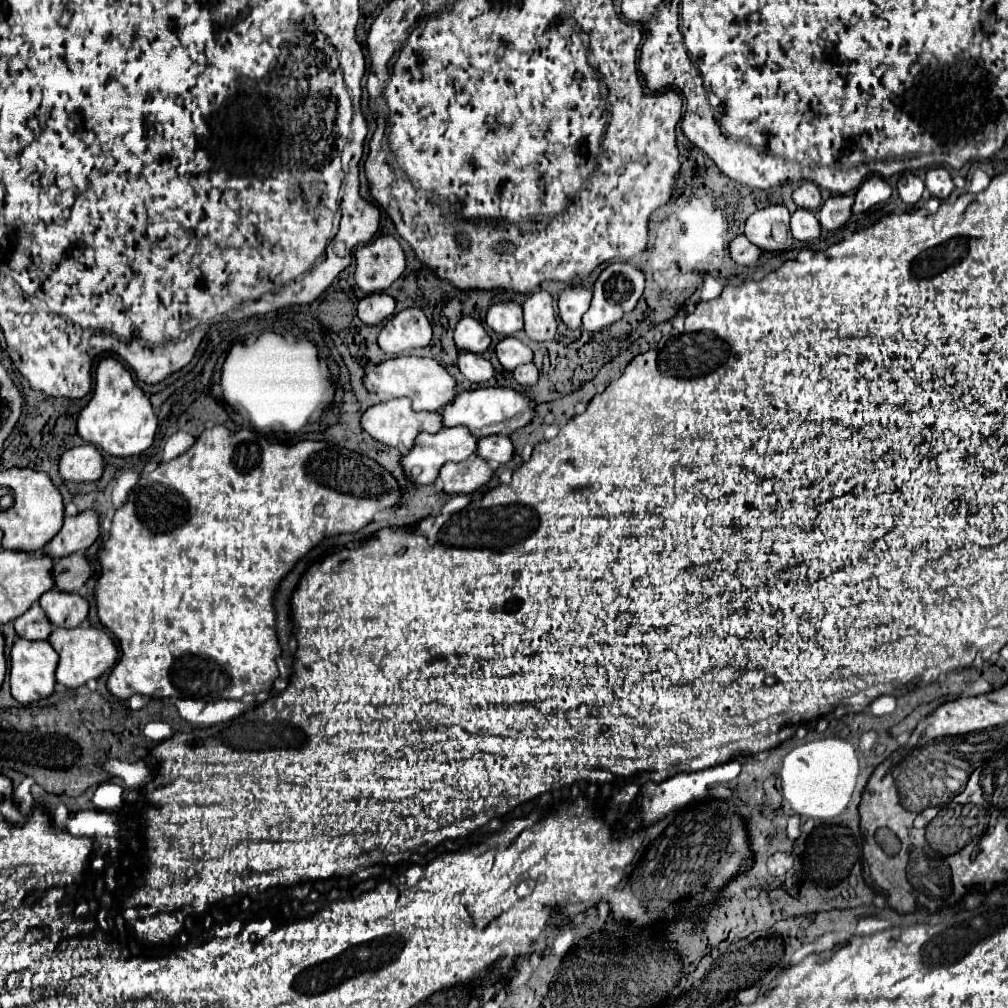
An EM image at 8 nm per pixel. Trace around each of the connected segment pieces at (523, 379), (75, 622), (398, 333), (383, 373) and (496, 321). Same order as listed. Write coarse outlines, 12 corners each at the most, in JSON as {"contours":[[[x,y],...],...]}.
{"contours":[[[534,362],[514,370],[516,382],[532,388],[538,382],[538,370]],[[58,588],[40,606],[54,626],[76,628],[90,612],[78,592]],[[420,308],[384,324],[378,346],[394,356],[428,346],[432,326]],[[398,356],[366,372],[380,398],[442,412],[456,380],[434,358]],[[514,300],[492,304],[486,324],[502,336],[524,326]]]}

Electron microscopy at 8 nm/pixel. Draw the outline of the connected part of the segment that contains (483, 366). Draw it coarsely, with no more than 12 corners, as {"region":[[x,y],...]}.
{"region":[[470,352],[458,356],[458,368],[470,382],[494,378],[490,360]]}

